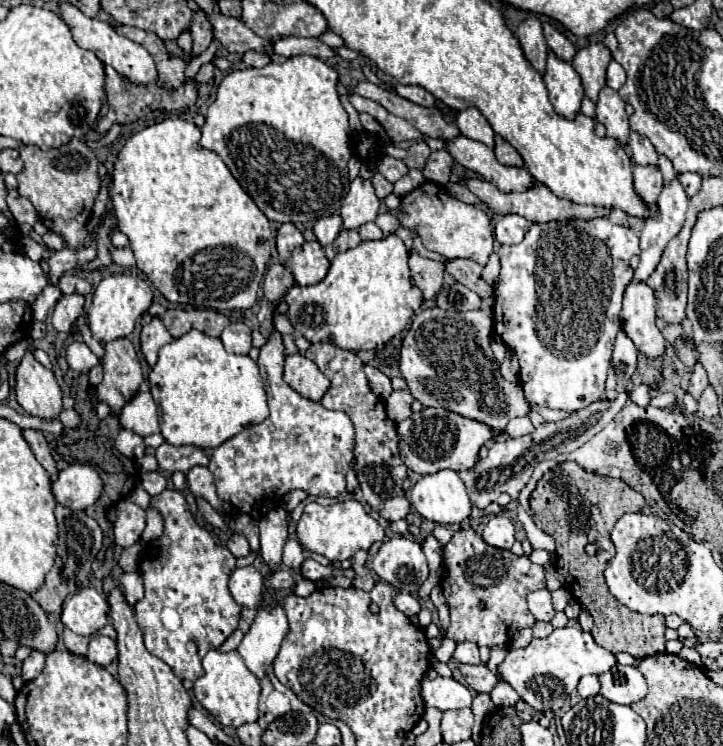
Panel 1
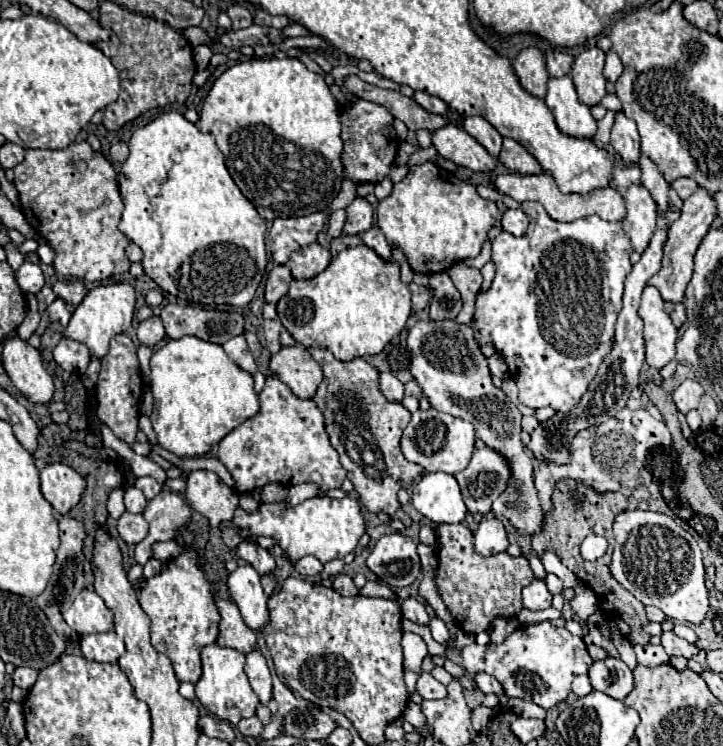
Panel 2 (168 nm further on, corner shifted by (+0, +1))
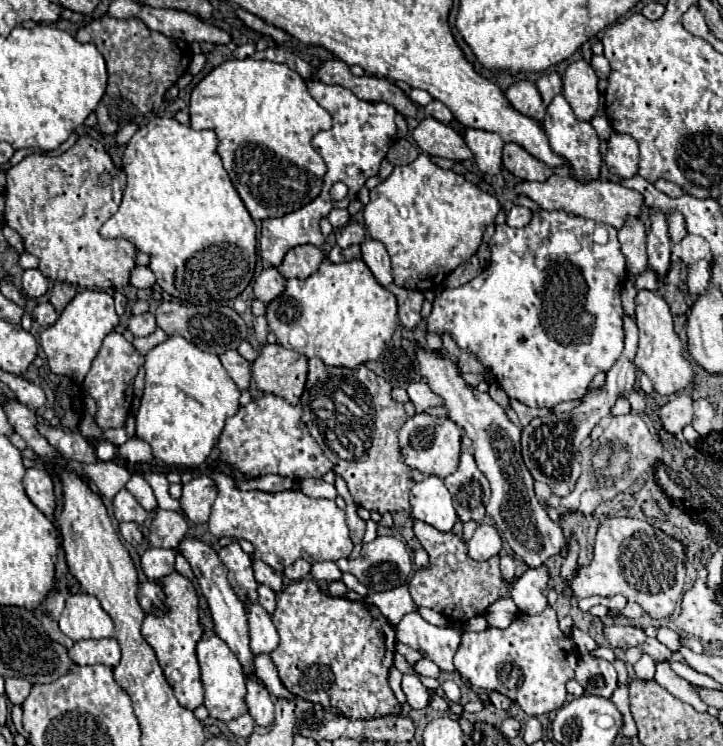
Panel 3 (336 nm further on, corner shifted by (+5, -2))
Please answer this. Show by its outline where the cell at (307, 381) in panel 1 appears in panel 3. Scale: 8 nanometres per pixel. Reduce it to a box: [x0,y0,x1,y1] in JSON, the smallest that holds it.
[252,343,308,405]

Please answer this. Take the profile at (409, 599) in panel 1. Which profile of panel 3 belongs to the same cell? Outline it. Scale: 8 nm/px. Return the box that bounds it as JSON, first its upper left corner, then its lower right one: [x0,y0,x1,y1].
[396,613,462,671]

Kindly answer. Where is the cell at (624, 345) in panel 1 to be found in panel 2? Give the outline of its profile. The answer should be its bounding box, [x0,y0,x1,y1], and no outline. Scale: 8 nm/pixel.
[527,210,679,464]

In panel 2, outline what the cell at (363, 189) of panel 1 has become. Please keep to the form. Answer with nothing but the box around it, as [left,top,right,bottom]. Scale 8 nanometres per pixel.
[343,198,373,234]

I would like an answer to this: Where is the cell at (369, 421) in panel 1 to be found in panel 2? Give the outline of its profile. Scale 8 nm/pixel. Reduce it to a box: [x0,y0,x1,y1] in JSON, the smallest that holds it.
[309,348,423,516]

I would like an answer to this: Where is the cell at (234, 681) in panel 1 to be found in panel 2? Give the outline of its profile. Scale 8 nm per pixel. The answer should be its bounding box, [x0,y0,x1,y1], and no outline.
[195,644,259,726]

